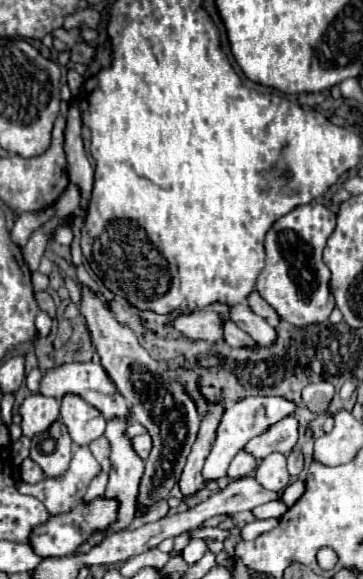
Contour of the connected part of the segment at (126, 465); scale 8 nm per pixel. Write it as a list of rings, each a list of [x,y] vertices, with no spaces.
[[[114,417],[108,419],[106,423],[106,439],[110,443],[110,461],[112,461],[112,471],[110,471],[110,481],[106,487],[106,497],[118,499],[120,509],[118,509],[118,521],[110,527],[110,531],[120,531],[124,527],[130,525],[130,521],[136,515],[136,495],[138,495],[138,485],[140,485],[140,477],[144,471],[144,461],[134,453],[132,445],[130,445],[130,437],[126,435],[126,427],[128,427],[128,419],[126,417]]]

